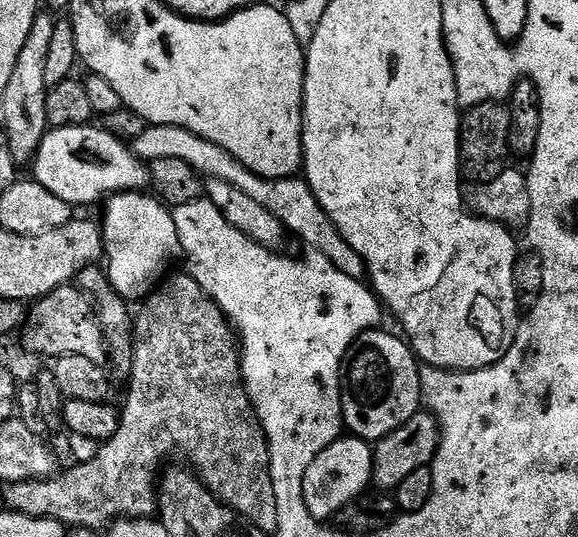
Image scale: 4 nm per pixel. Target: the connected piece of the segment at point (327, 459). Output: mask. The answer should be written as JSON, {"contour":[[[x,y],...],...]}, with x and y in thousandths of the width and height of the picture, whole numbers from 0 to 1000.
{"contour":[[[590,814],[581,825],[569,829],[569,836],[562,836],[562,844],[555,844],[548,858],[542,858],[542,866],[535,866],[524,890],[524,916],[528,940],[543,966],[571,968],[593,942],[630,920],[644,905],[644,838],[640,823],[623,821],[614,814]]]}

